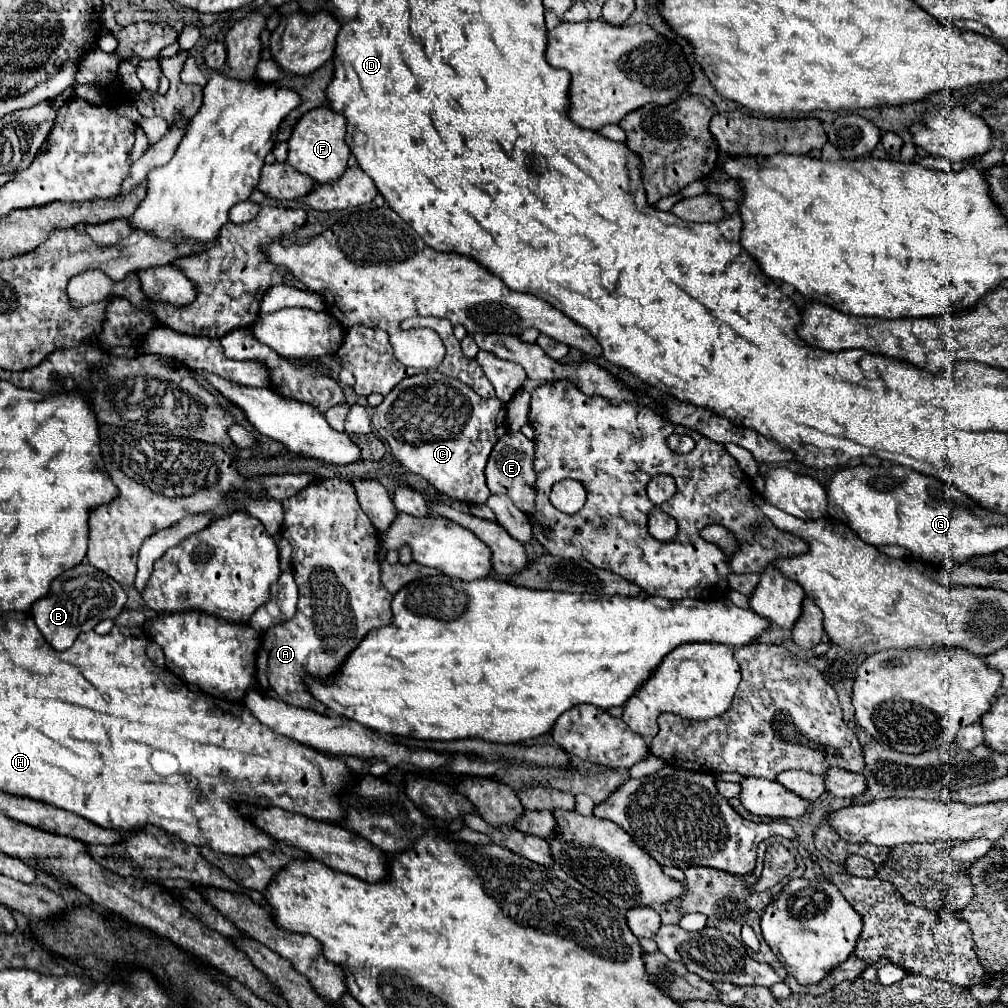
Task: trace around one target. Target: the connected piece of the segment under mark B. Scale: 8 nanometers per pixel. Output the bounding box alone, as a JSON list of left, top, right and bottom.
[31,560,127,650]

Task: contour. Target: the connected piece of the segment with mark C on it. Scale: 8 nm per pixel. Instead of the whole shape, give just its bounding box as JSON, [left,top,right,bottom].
[375,370,509,504]

